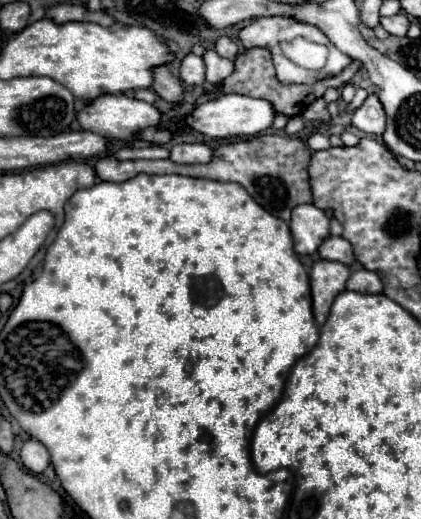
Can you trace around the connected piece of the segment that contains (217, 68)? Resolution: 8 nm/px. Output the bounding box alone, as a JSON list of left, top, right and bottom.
[202,50,234,86]

